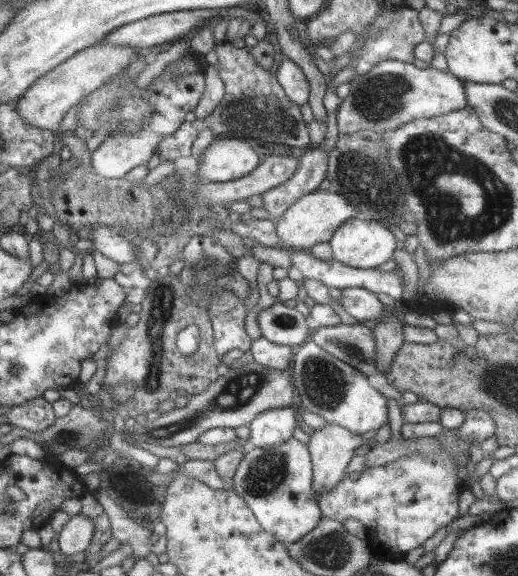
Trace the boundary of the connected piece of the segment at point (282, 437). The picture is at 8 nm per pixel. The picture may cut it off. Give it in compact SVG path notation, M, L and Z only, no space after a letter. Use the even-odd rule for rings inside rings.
M290 407L269 409L256 414L248 424L249 447L264 447L285 442L297 426Z

